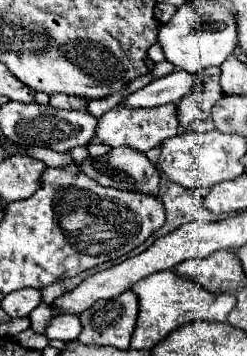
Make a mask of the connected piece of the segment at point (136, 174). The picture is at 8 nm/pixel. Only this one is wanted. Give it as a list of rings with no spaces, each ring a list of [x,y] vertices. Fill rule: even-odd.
[[[113,148],[109,154],[99,158],[87,158],[77,168],[99,182],[101,186],[111,186],[127,192],[141,192],[149,196],[159,194],[159,172],[147,160],[147,156],[133,148]],[[107,172],[117,172],[109,176]]]

